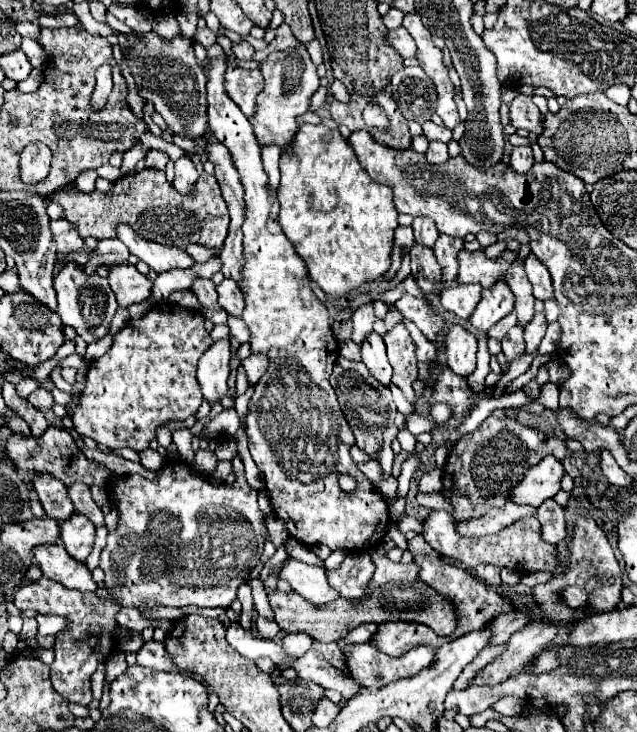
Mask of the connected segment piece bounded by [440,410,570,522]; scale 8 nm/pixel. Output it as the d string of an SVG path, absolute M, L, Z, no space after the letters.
M494 410L478 430L464 434L450 450L450 456L442 468L442 490L446 500L454 506L454 520L474 520L482 518L490 508L502 508L510 500L510 490L524 478L524 472L538 464L544 456L556 456L564 460L570 450L562 440L550 438L540 430L530 430L508 418L504 410Z

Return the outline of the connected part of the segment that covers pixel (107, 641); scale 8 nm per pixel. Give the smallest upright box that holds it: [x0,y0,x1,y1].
[14,578,120,706]

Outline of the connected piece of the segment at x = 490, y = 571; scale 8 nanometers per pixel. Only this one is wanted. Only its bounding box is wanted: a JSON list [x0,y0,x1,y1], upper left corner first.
[476,564,502,588]

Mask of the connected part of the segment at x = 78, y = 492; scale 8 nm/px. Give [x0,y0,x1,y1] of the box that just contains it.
[68,482,104,526]

